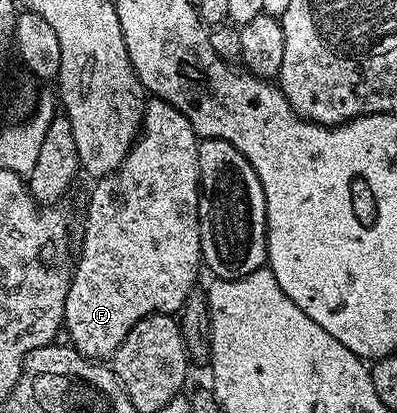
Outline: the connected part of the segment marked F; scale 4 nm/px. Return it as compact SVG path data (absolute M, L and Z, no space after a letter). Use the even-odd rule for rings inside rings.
M155 97L147 100L144 108L144 121L140 138L130 149L130 153L118 164L115 171L97 178L96 188L88 199L88 212L84 215L84 244L79 244L78 258L74 263L72 283L64 298L64 326L69 331L69 341L75 347L76 352L85 355L87 359L97 361L111 360L112 354L126 341L126 333L138 325L148 315L171 315L184 310L184 303L188 296L193 294L196 278L202 272L202 260L200 258L200 218L198 217L198 205L200 204L200 166L198 165L198 149L200 148L196 131L190 125L190 121L174 105Z

